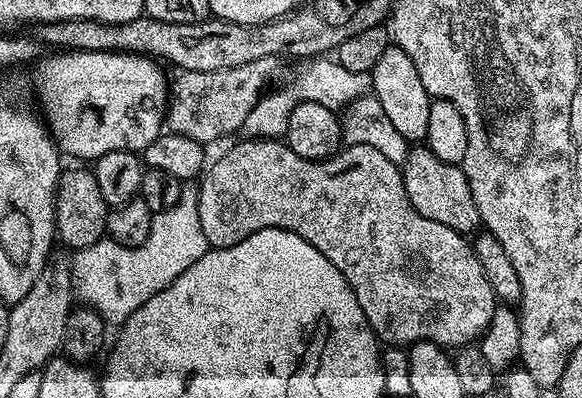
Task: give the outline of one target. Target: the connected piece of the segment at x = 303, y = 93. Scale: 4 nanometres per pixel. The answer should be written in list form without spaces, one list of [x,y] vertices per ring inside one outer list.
[[[311,58],[299,68],[292,84],[284,88],[272,87],[259,97],[257,106],[249,110],[249,118],[245,118],[242,131],[251,138],[283,138],[289,126],[289,116],[298,103],[317,102],[321,106],[334,110],[342,110],[353,103],[359,96],[366,96],[371,92],[370,72],[354,72],[345,70],[335,58]]]

